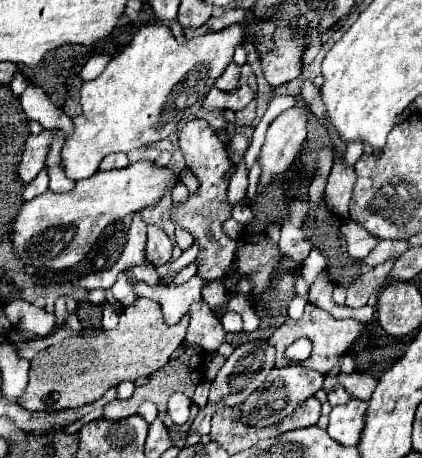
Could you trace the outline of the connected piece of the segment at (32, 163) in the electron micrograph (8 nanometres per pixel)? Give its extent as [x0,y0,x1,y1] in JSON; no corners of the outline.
[16,130,54,184]

